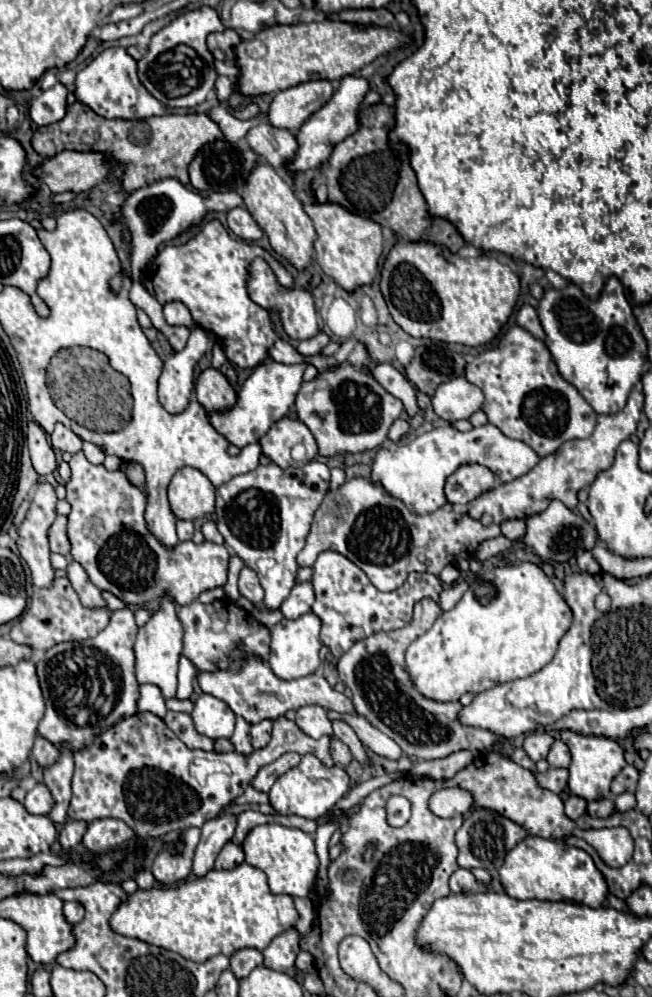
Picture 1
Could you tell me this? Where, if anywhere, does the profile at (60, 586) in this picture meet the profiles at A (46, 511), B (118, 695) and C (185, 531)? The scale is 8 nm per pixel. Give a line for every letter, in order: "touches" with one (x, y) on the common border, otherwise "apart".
A: touches (45, 586)
B: touches (84, 639)
C: apart

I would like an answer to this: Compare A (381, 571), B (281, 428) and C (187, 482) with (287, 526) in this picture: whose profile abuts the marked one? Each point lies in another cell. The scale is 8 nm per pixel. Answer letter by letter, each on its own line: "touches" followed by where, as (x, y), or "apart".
A: touches (310, 529)
B: touches (291, 466)
C: touches (214, 500)

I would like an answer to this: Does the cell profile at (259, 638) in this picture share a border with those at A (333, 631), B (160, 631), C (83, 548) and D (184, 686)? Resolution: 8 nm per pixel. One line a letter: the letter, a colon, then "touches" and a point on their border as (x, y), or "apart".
A: apart
B: touches (182, 628)
C: touches (188, 603)
D: touches (191, 660)

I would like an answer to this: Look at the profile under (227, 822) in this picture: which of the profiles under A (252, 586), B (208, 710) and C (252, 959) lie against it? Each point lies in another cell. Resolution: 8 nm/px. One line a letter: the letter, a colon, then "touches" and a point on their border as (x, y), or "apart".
A: apart
B: apart
C: apart

